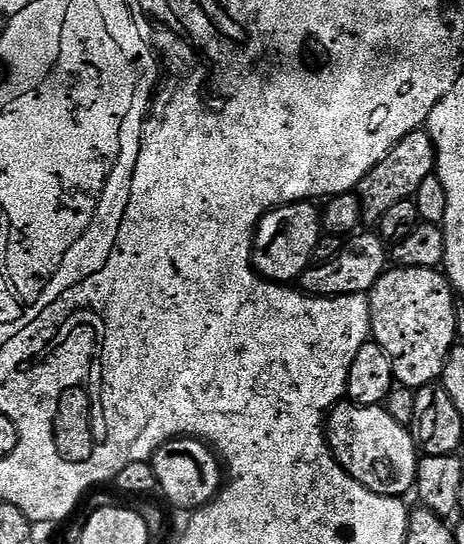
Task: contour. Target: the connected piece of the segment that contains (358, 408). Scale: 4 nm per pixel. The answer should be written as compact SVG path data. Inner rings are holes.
M350 402L333 409L328 417L328 439L338 465L349 476L356 478L360 486L381 496L399 498L405 497L405 492L415 491L420 444L415 433L407 425L396 422L396 418L392 418L385 407L373 408Z

